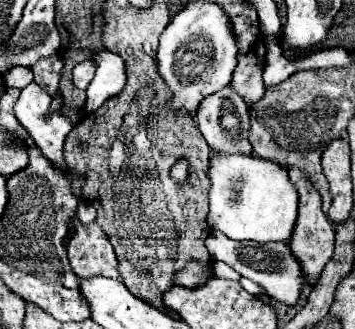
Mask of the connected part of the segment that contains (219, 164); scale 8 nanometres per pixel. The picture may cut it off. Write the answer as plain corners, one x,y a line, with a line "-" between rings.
214,153
206,175
210,179
208,225
228,237
250,241
288,243
298,217
298,191
288,177
288,169
266,159
250,155

